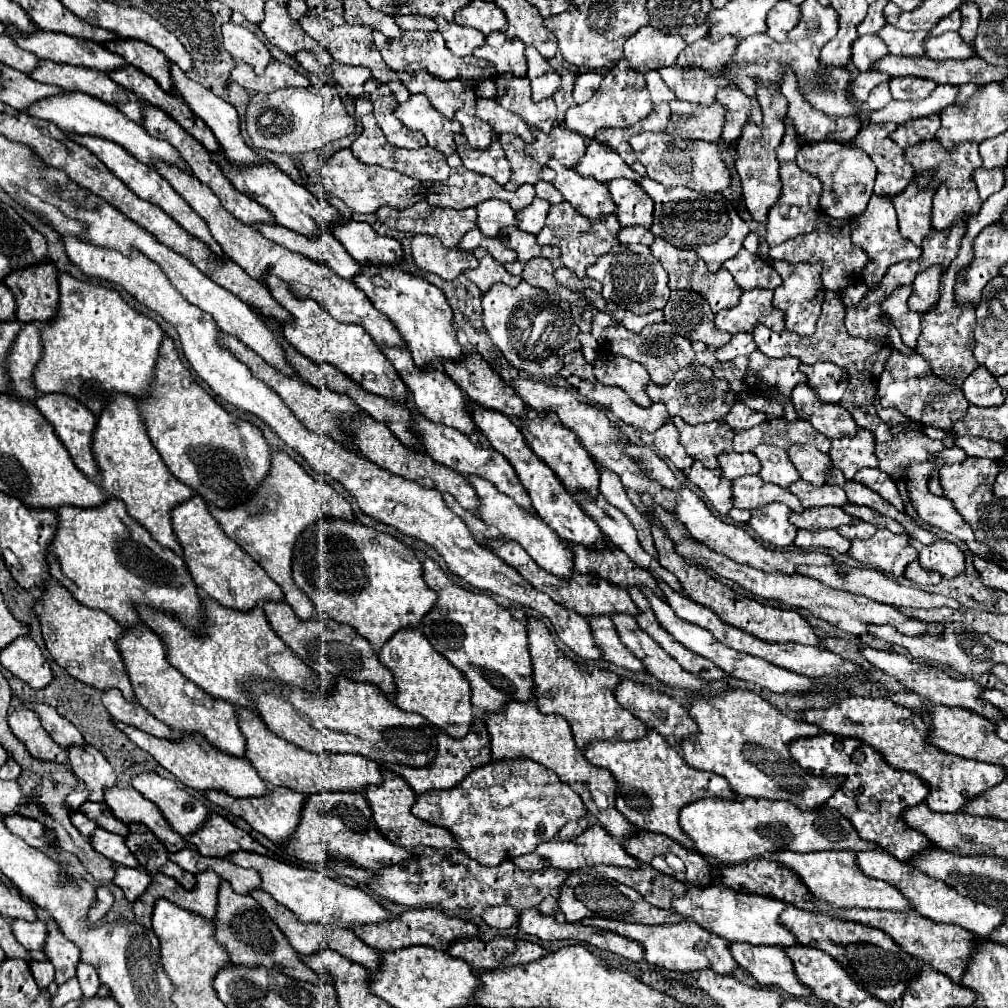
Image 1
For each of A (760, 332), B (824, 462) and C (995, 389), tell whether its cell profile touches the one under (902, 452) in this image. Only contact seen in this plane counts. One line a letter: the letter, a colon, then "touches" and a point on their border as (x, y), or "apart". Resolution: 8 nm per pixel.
A: touches (887, 440)
B: apart
C: apart

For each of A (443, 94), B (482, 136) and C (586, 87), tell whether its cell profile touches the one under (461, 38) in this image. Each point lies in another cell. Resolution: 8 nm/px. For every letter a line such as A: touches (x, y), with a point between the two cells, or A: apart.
A: apart
B: apart
C: apart

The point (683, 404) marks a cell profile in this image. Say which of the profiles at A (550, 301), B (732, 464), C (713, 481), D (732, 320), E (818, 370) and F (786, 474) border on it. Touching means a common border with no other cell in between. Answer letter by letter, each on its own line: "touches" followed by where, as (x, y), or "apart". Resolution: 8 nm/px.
A: apart
B: apart
C: apart
D: apart
E: apart
F: apart

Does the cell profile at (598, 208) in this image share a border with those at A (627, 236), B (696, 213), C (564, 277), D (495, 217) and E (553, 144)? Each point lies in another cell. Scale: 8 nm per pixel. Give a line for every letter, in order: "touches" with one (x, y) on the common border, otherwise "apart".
A: apart
B: apart
C: apart
D: apart
E: touches (560, 162)

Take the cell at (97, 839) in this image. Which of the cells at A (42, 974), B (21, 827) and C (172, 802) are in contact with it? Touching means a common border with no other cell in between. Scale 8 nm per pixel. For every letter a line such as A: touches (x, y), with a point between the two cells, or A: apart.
A: apart
B: apart
C: apart

